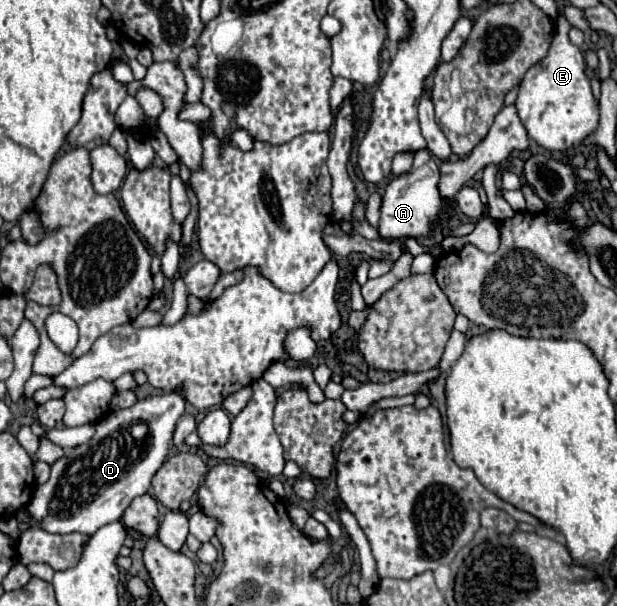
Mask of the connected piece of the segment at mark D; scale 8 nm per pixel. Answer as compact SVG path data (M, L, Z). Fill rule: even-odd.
M171 392L171 394L139 400L131 408L109 414L105 420L95 424L95 436L89 442L75 446L71 452L67 452L51 466L51 478L43 486L37 486L35 496L29 502L27 510L37 522L41 522L41 528L53 534L73 534L73 532L95 534L101 526L121 520L123 512L133 502L133 498L149 492L155 472L161 468L161 464L167 458L173 430L179 418L183 416L183 412L185 412L185 398L181 396L181 392ZM137 422L147 422L149 426L149 434L139 448L135 448L135 440L131 436L131 428Z

